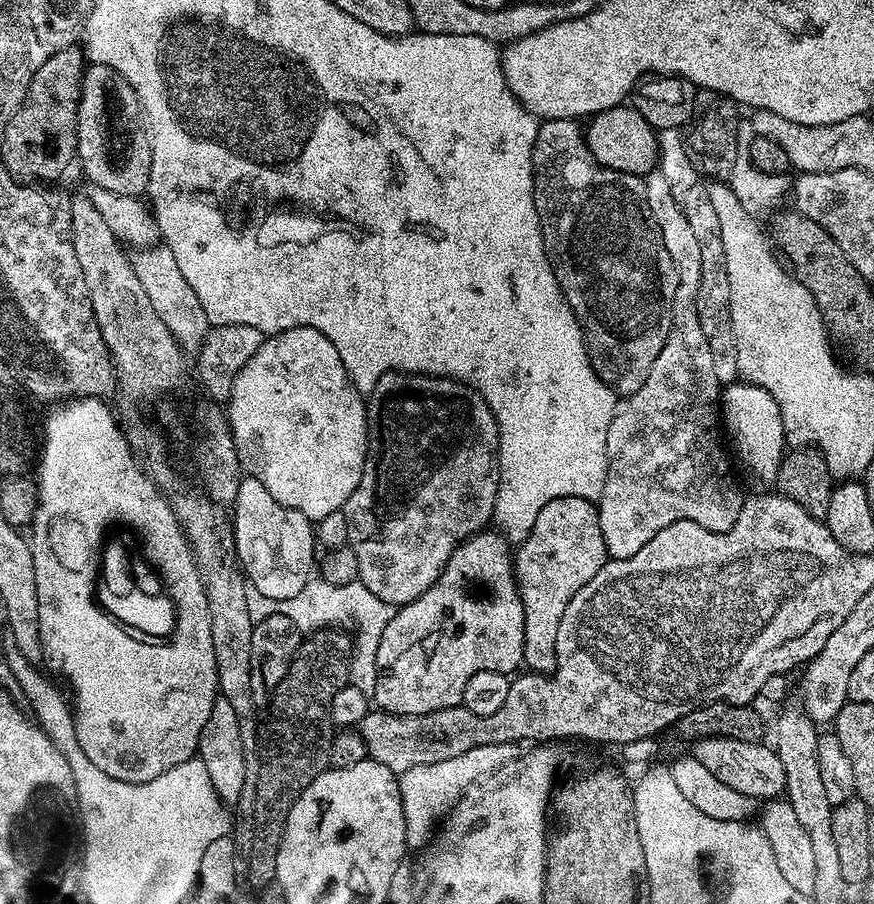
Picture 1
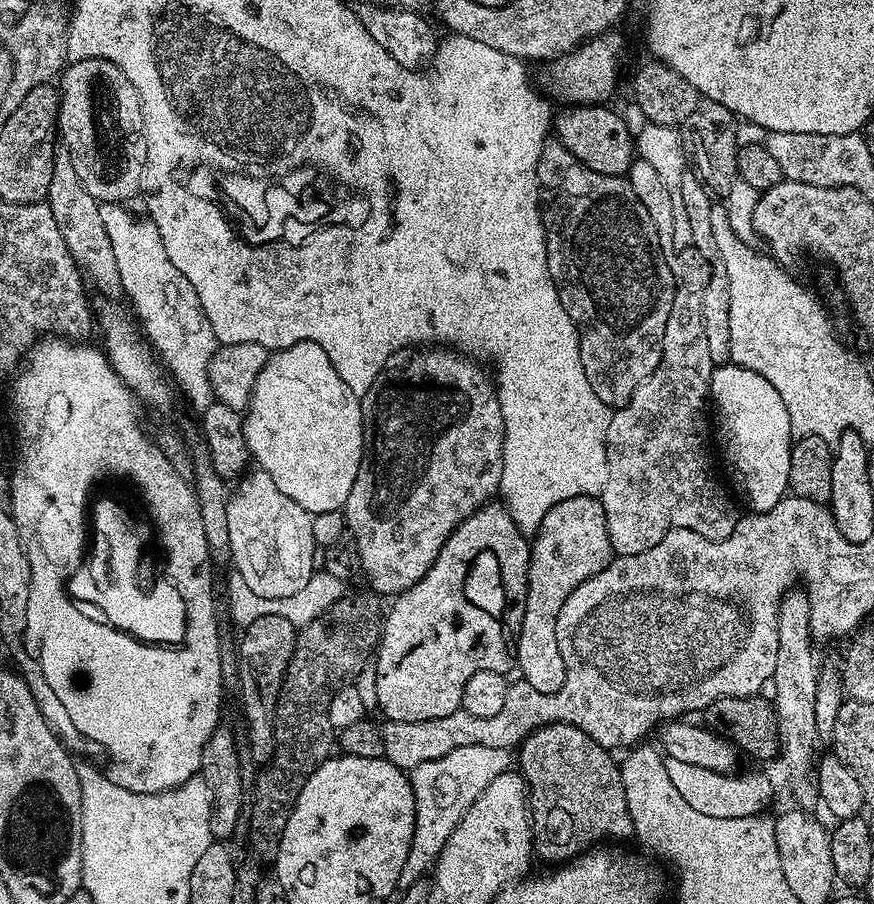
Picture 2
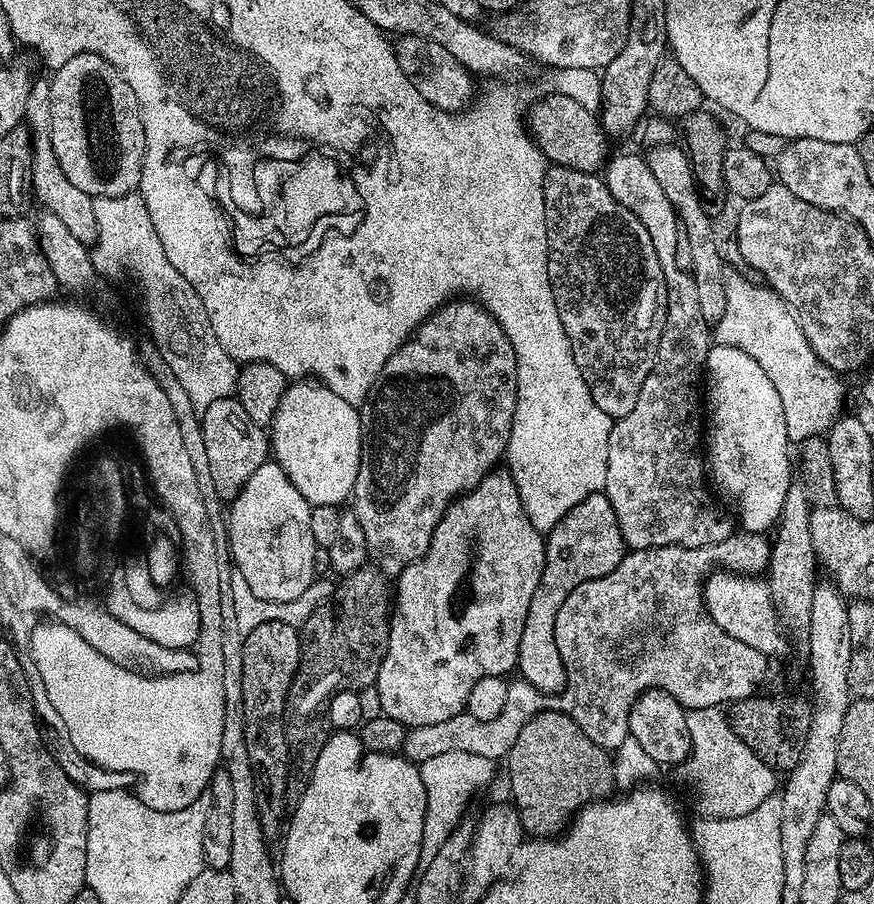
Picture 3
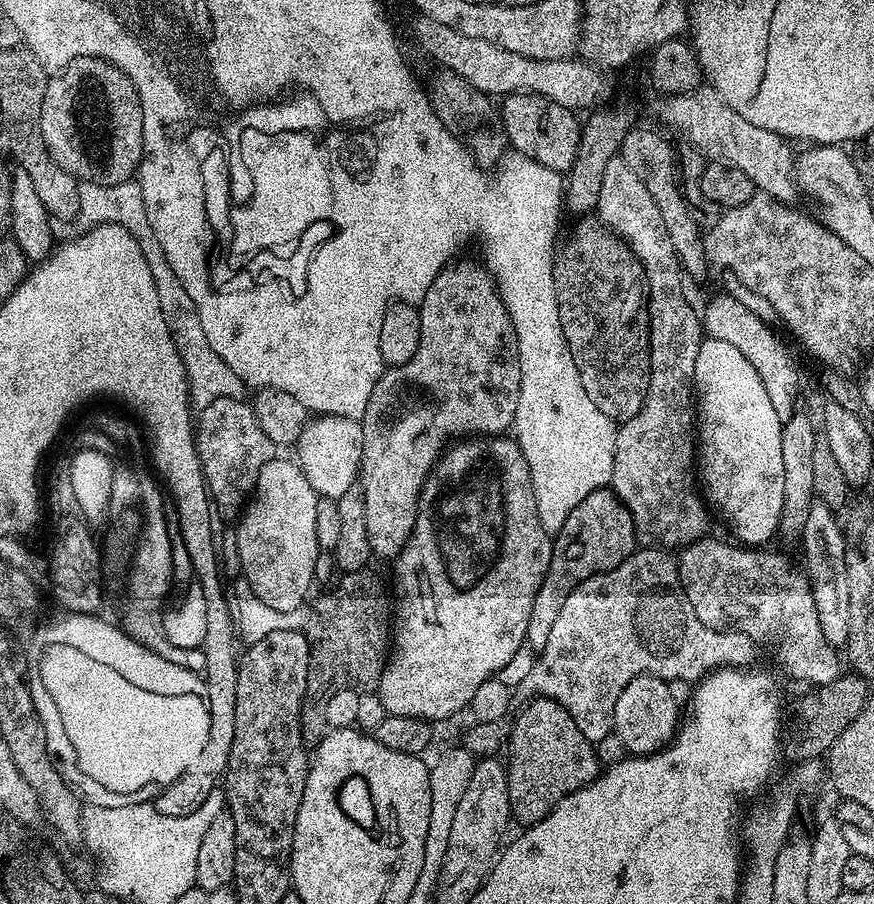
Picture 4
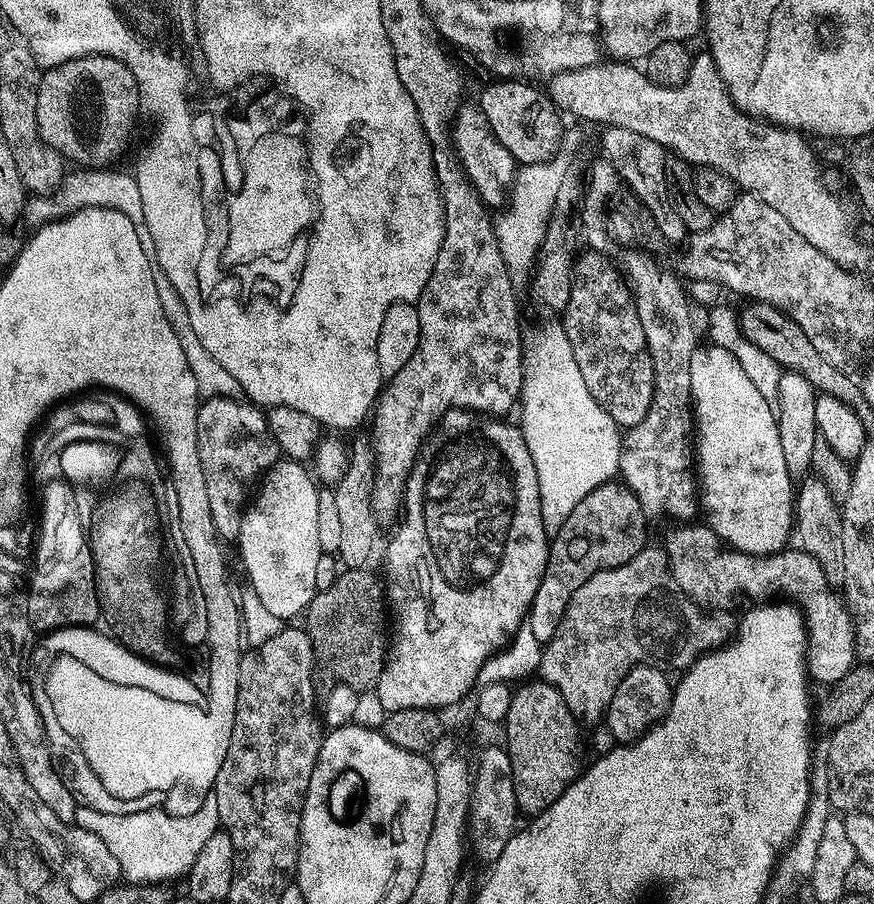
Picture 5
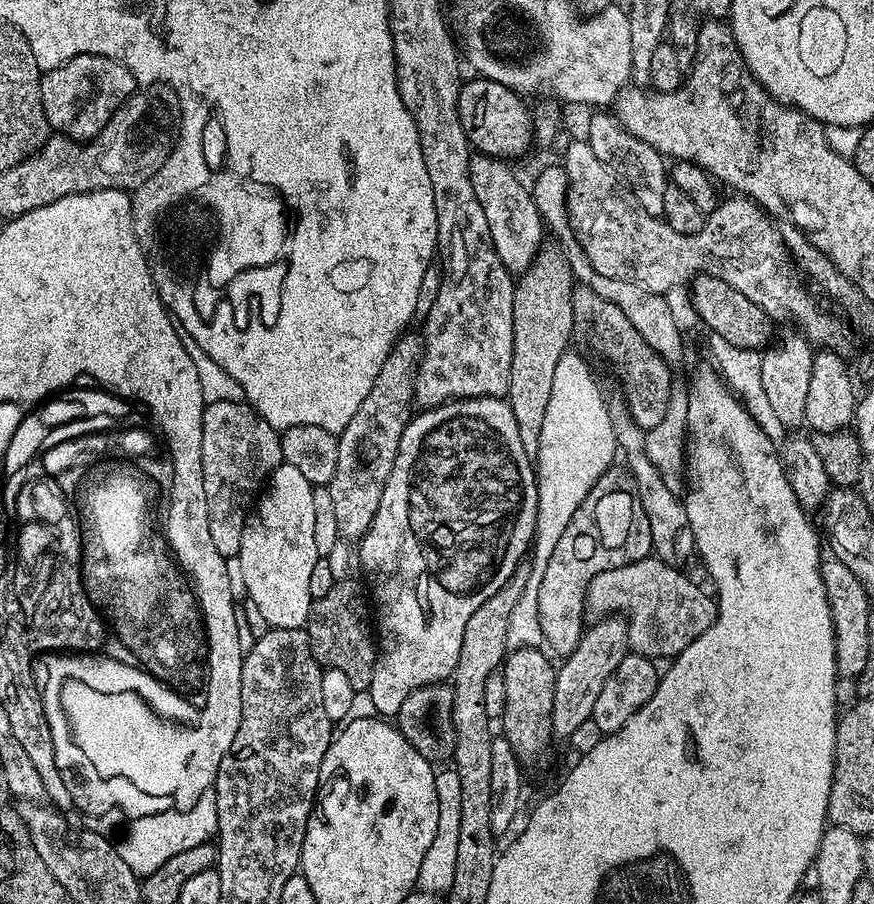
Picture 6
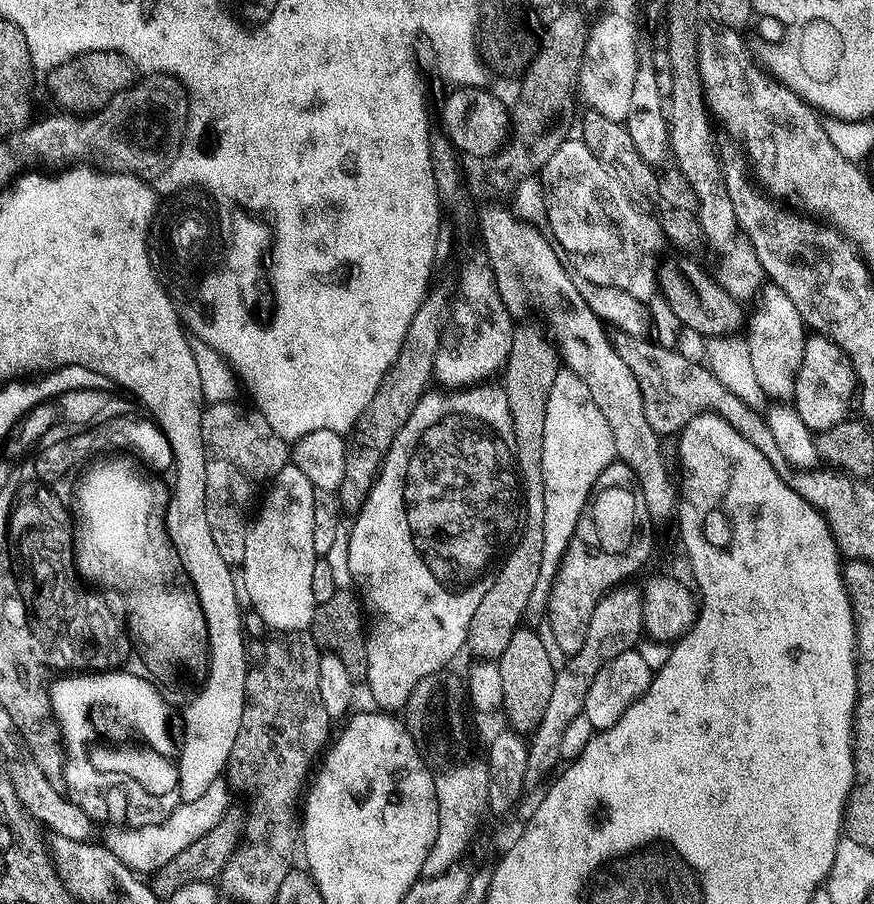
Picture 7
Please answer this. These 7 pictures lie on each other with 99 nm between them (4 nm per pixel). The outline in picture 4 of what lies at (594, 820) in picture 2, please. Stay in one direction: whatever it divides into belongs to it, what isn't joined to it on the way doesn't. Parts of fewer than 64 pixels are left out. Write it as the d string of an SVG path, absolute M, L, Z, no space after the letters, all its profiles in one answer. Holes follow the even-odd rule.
M545 696L529 699L525 704L528 705L517 714L512 732L510 728L506 736L510 810L512 820L520 826L536 824L546 818L562 798L583 788L602 771L596 745L574 726L574 718L570 718L562 705Z

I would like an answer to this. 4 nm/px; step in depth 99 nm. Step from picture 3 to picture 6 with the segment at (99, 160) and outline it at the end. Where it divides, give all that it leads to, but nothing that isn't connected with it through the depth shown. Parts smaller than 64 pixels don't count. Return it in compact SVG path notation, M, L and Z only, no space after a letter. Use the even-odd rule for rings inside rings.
M98 54L70 58L62 66L43 73L42 110L46 110L49 129L77 142L87 142L104 129L106 122L138 91L134 74L122 62Z

